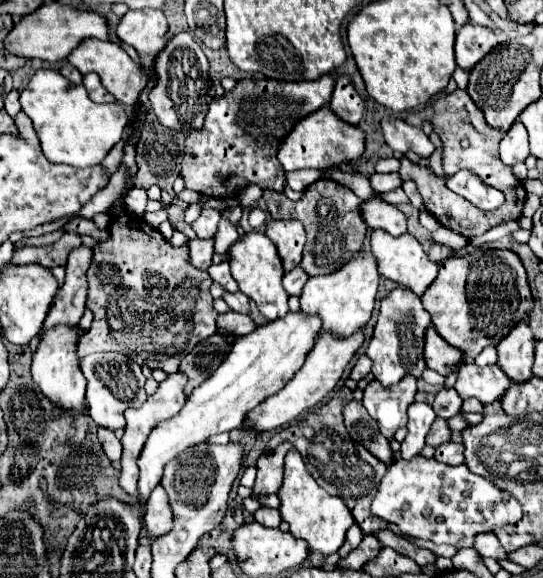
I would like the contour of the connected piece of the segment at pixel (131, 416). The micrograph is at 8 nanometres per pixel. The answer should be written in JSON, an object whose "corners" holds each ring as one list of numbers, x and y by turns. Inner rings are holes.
{"corners":[[184,372,168,374,168,378,158,384,158,390,156,390,152,396,148,396,148,400,146,400,138,410,132,410,132,408,126,410,126,432,124,432,124,436,122,436,122,448,124,448,124,450,122,450,120,486,122,486,134,500,140,498,140,496,138,496,138,488,136,488,136,484,138,484,138,466,136,466,136,460,138,460,138,456,140,456,140,450,142,450,142,446,144,446,144,442,146,442,150,430,152,430,152,426,156,426,158,420,170,418,170,416,174,416,174,414,180,412,180,408,182,408,184,402,186,402,186,394,184,394,186,382,188,382,188,376,186,376]]}

